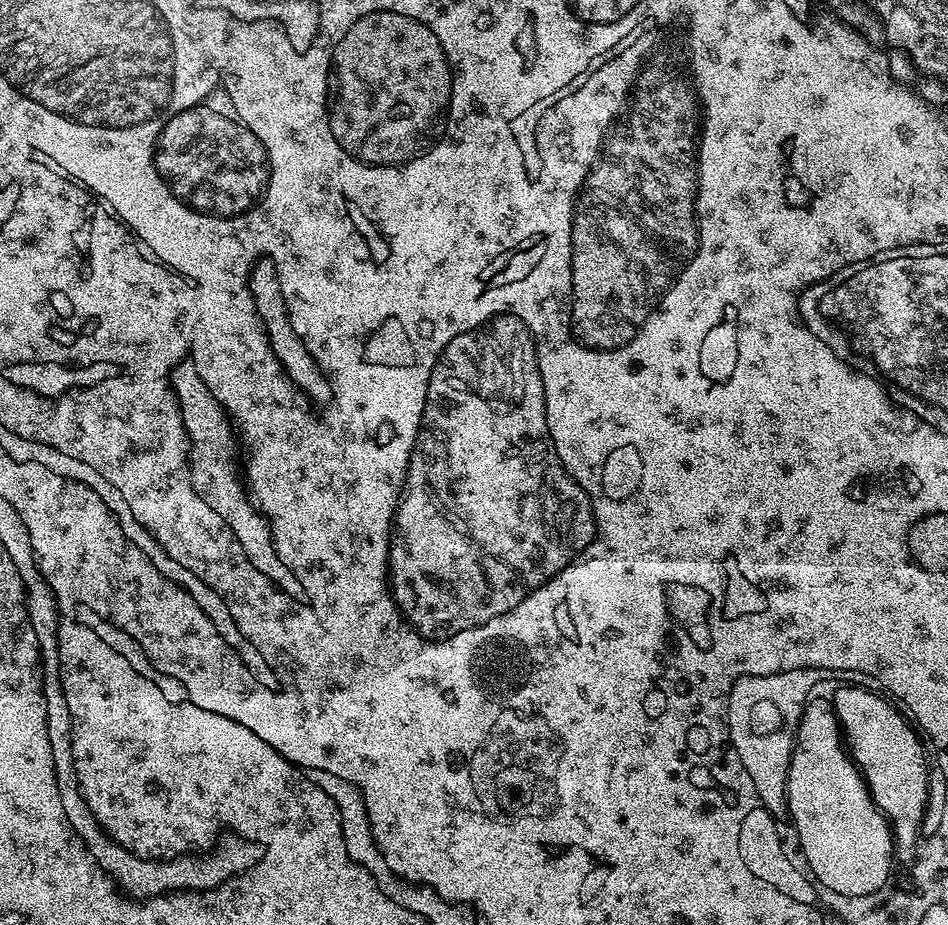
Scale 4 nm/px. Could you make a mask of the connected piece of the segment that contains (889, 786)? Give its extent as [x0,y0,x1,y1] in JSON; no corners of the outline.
[831,686,924,862]

